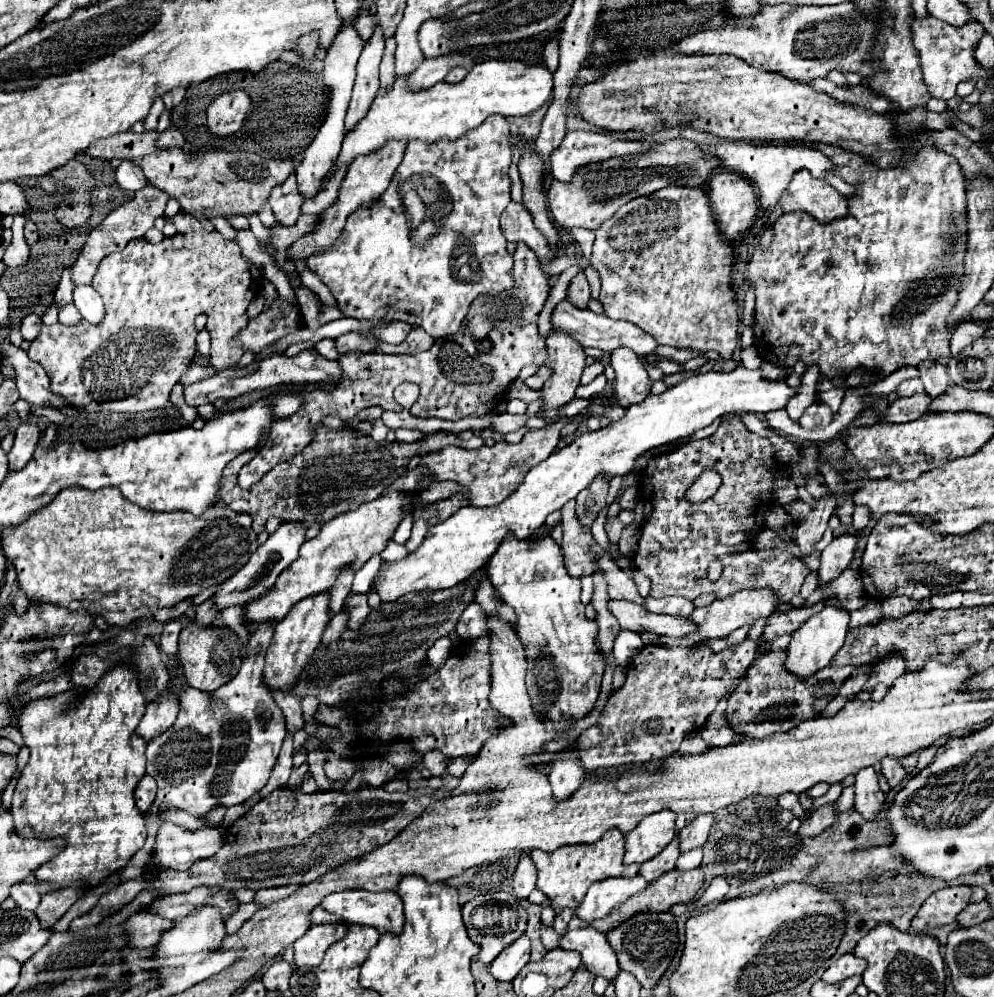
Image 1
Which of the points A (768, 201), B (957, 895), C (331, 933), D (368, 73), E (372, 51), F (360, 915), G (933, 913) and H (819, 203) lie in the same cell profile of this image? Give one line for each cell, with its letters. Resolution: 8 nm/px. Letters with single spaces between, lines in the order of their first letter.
A
B G
C
D E
F
H

